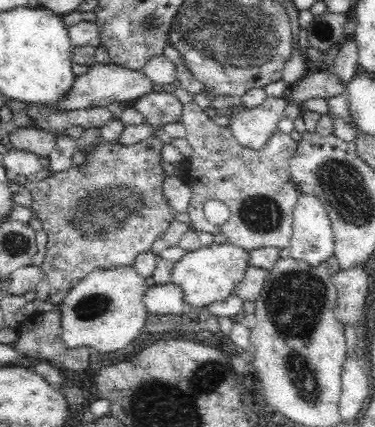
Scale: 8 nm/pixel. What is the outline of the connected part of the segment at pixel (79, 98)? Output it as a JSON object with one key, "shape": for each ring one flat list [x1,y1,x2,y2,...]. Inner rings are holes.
{"shape":[[98,63,89,67,85,75,74,80,71,90,66,97,58,103,51,104,57,110,83,110,93,107,106,107,113,102,127,104,135,99,141,98,153,92,154,82,151,82,142,73,142,69,126,69,123,66,111,63]]}

